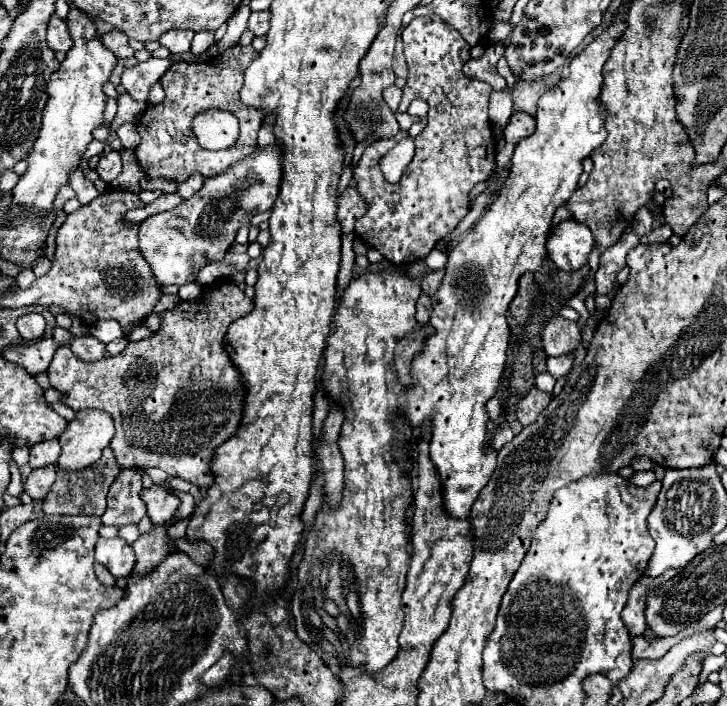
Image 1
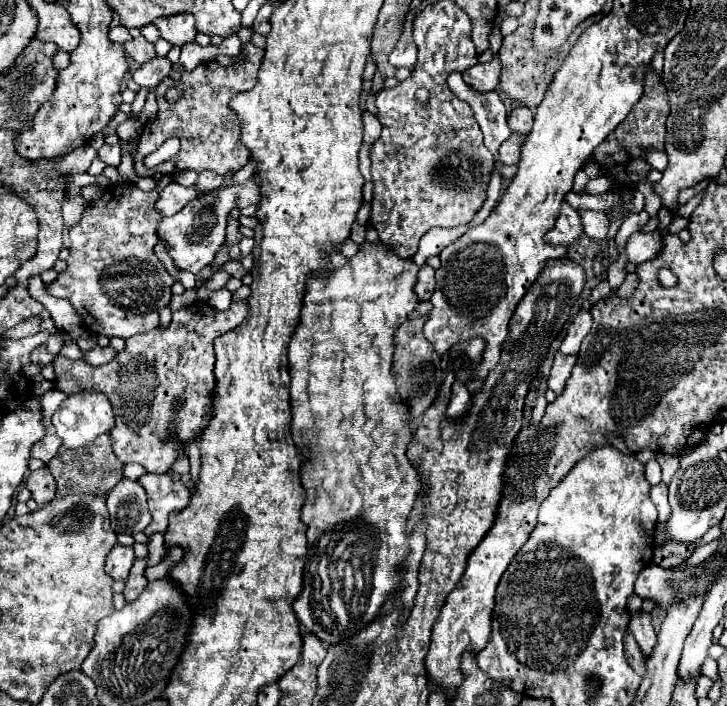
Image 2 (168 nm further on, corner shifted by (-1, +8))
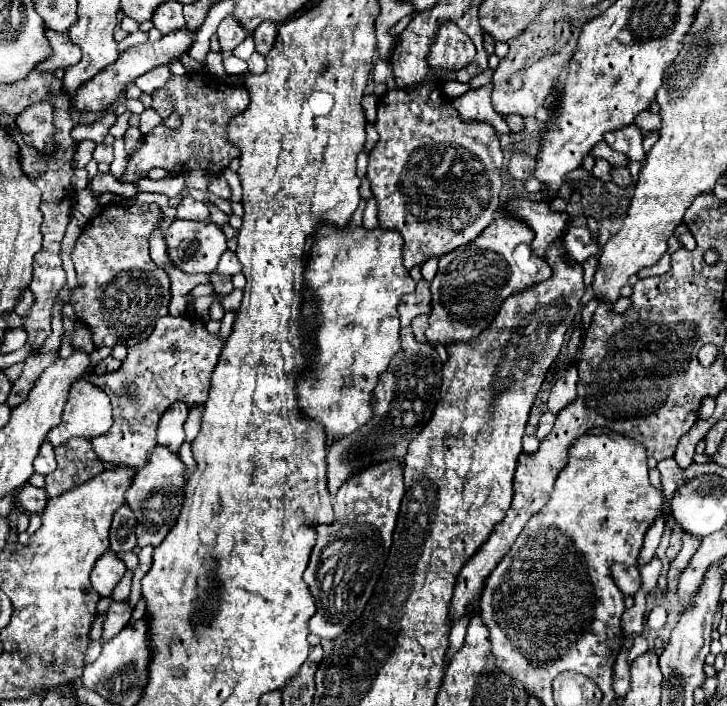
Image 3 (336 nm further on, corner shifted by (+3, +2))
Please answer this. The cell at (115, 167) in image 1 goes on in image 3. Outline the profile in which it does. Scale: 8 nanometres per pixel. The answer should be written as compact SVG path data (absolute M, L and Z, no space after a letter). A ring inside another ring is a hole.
M99 144L93 152L93 160L99 164L99 162L107 162L111 164L113 162L113 146L107 146L107 144Z

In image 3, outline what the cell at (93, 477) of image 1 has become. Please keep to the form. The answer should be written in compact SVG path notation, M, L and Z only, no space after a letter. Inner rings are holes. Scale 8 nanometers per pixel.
M71 438L69 442L57 446L55 456L57 470L45 476L45 490L51 498L63 494L73 486L81 486L85 480L105 470L101 460L93 454L89 440L85 438Z

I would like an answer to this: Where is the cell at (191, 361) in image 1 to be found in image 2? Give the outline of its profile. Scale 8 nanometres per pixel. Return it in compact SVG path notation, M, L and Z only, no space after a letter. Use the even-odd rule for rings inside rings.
M197 300L187 308L175 310L169 328L155 328L127 338L125 350L105 366L91 366L85 360L55 356L55 390L63 394L103 392L115 412L111 446L119 460L139 462L151 474L167 474L187 446L209 426L215 388L215 352L213 340L227 330L237 328L249 314L245 300L233 300L231 308L219 312ZM183 398L183 406L179 400Z

